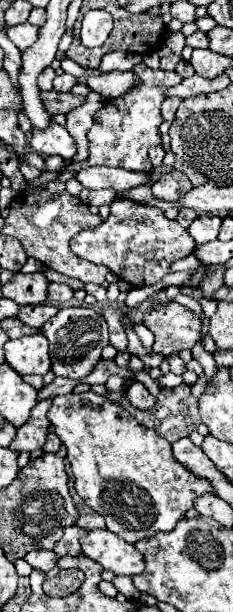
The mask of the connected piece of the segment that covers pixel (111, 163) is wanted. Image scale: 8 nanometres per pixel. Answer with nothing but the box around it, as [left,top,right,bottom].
[82,63,184,173]

